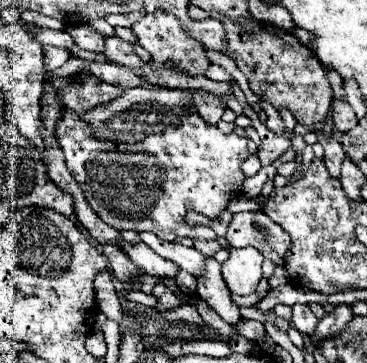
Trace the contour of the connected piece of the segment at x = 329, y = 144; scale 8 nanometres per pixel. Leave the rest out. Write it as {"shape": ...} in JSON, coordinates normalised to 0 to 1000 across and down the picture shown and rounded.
{"shape":[[[861,364],[861,369],[866,369],[872,397],[877,397],[883,413],[888,413],[883,452],[888,452],[894,474],[899,474],[899,485],[926,490],[926,452],[932,452],[932,441],[943,435],[943,424],[937,424],[937,413],[932,413],[932,397],[926,397],[916,380],[877,380],[872,369],[883,369],[883,364]]]}

